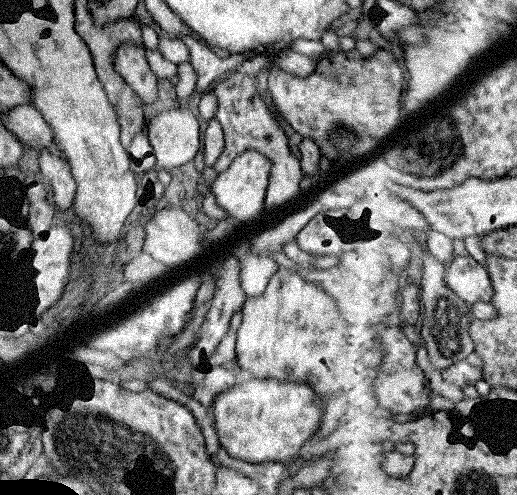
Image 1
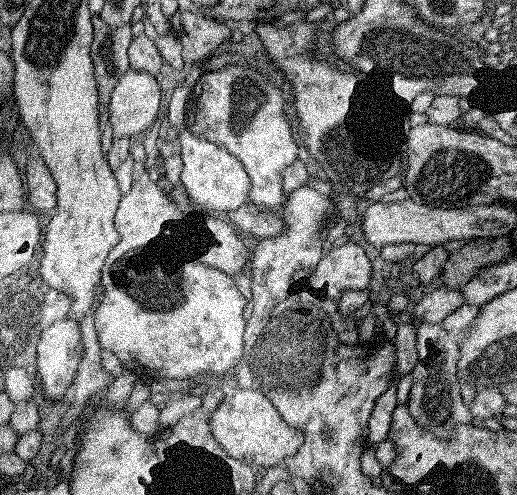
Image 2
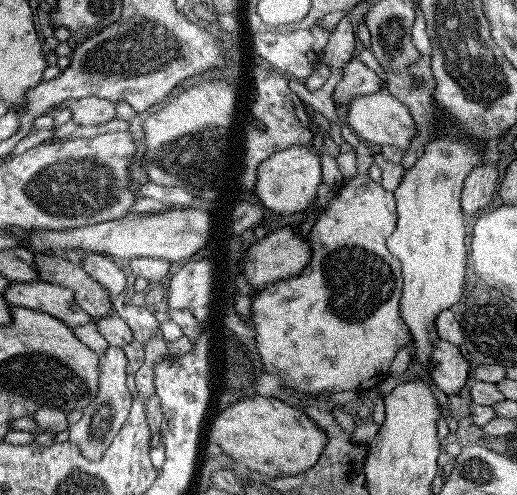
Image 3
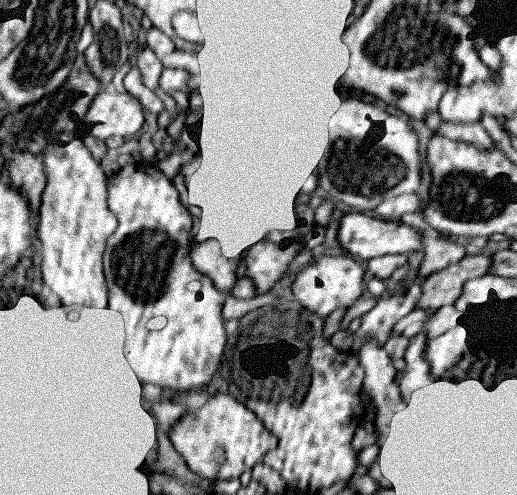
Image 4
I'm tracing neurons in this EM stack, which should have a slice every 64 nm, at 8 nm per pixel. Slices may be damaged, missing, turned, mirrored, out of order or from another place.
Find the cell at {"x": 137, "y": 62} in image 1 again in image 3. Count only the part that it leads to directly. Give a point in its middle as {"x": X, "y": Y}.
{"x": 358, "y": 79}

